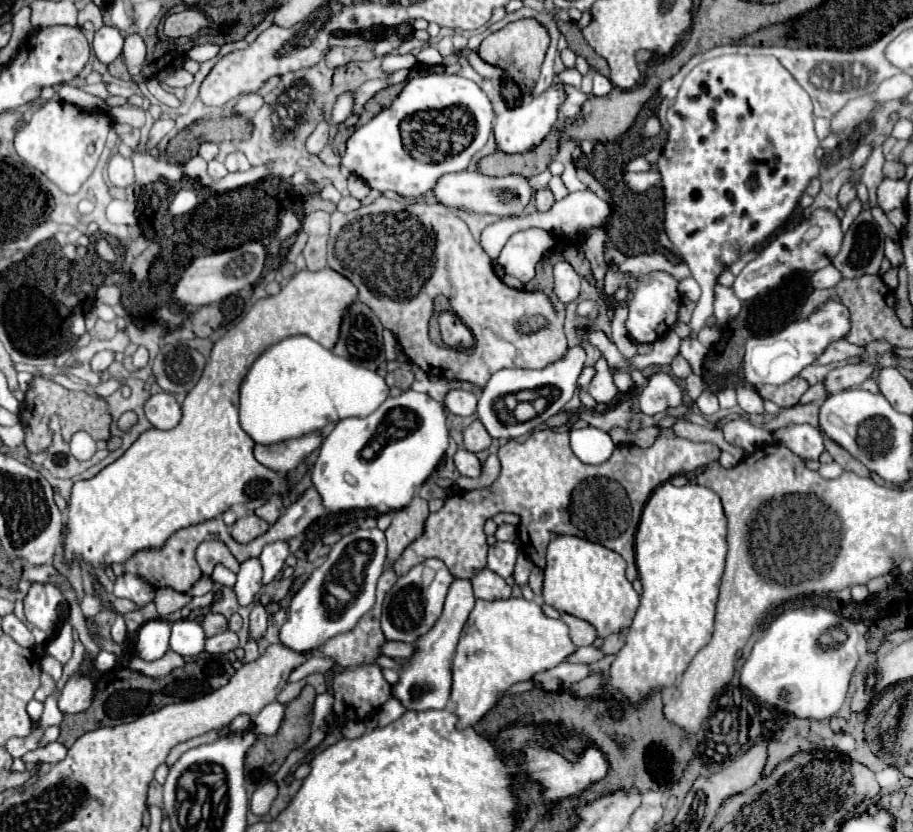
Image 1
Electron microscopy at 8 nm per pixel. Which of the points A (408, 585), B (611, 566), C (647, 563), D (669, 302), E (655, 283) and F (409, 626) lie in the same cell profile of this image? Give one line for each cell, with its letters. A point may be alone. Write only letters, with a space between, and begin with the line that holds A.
A F
B
C
D E

